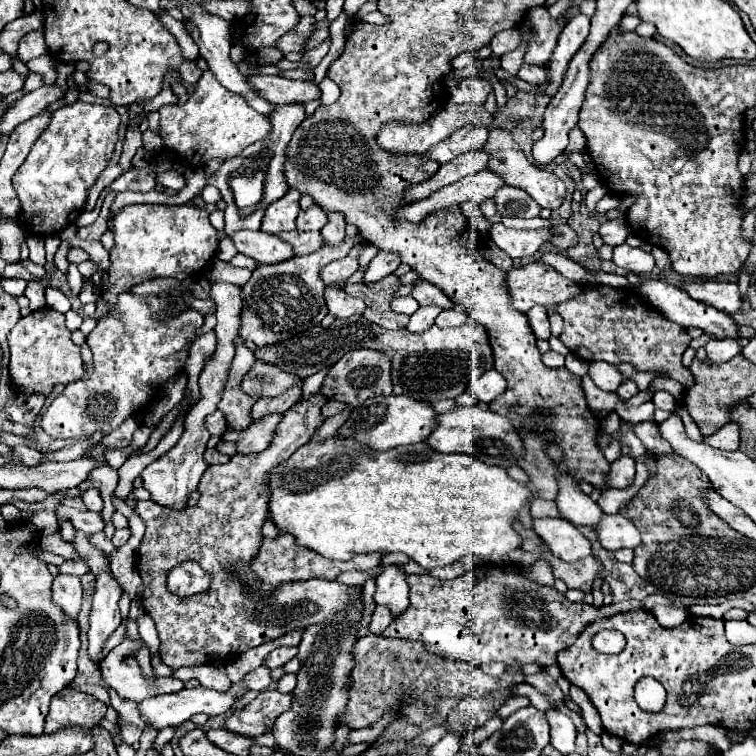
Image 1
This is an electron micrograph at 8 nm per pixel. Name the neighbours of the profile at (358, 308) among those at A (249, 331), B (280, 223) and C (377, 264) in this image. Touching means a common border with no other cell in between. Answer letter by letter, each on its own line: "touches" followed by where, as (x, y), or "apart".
A: touches (325, 301)
B: apart
C: apart

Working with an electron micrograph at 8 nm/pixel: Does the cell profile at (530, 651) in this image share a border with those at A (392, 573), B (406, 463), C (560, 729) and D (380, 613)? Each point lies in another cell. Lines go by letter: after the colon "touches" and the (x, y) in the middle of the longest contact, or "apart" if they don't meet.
A: touches (408, 598)
B: touches (496, 564)
C: apart
D: touches (388, 626)

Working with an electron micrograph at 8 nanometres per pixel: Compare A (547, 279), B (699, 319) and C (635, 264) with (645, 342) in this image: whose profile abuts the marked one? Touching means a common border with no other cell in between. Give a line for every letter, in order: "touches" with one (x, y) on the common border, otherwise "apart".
A: touches (560, 314)
B: touches (658, 310)
C: apart

